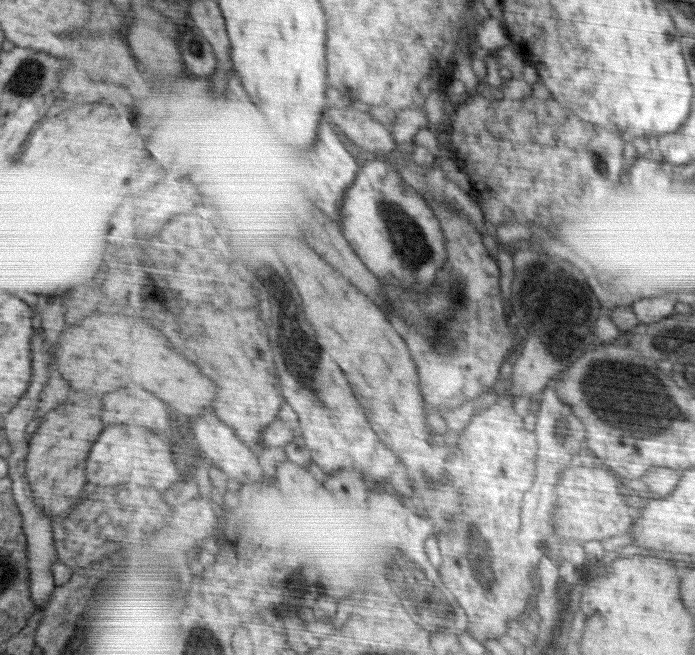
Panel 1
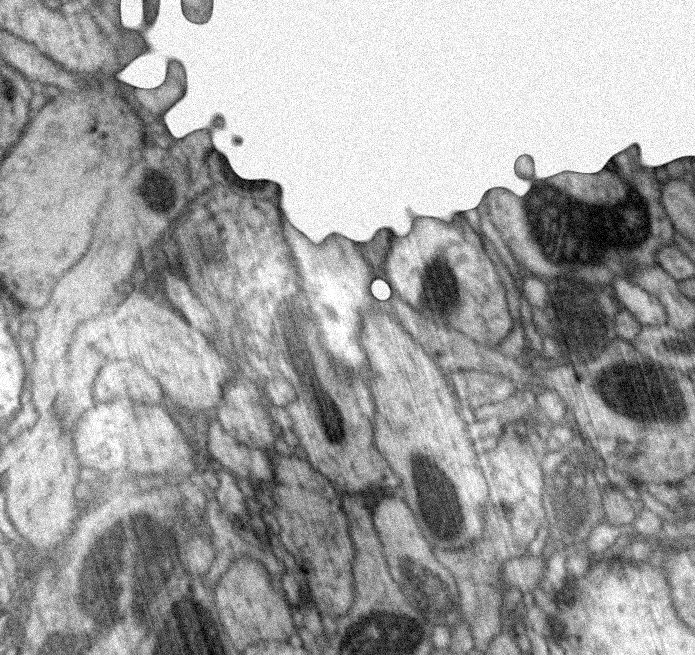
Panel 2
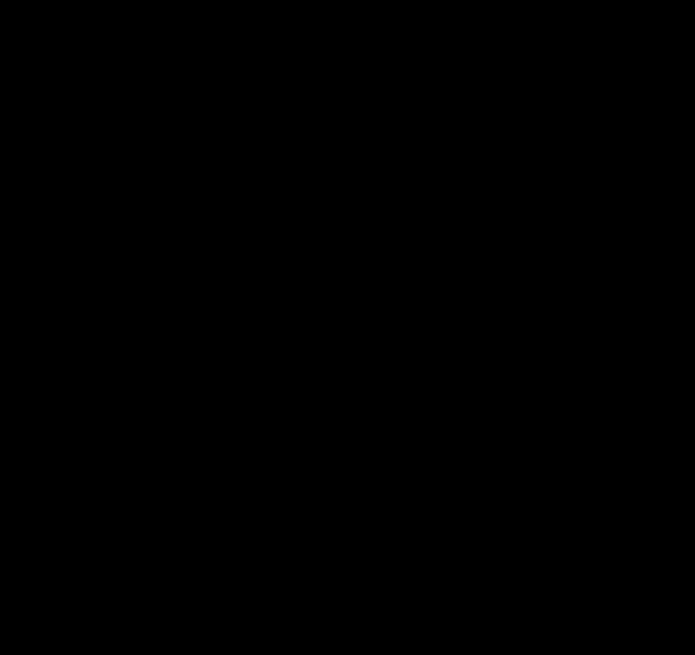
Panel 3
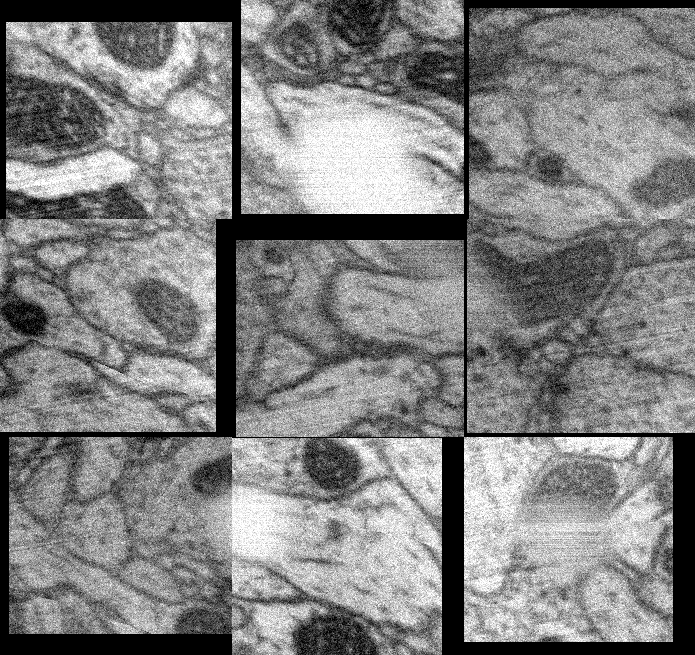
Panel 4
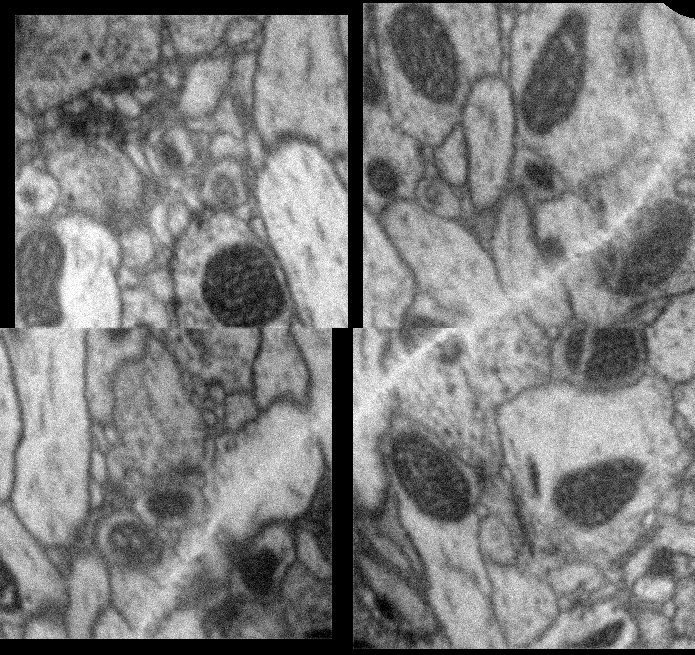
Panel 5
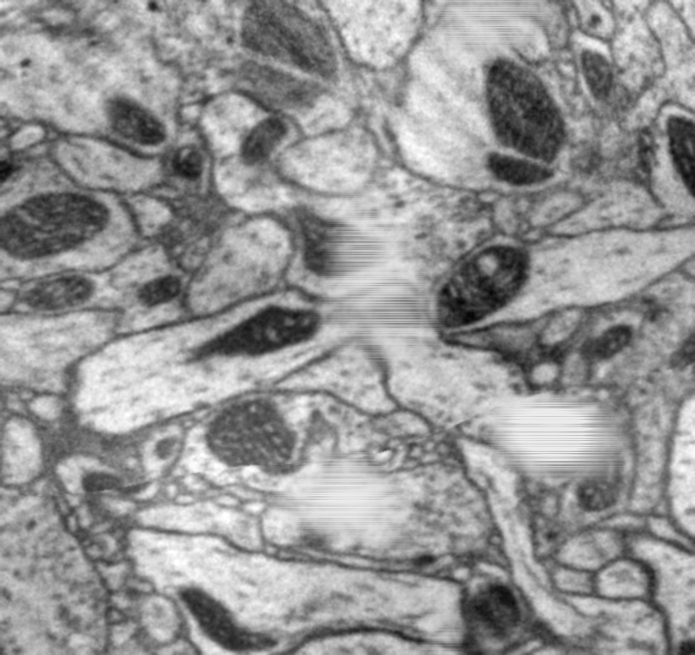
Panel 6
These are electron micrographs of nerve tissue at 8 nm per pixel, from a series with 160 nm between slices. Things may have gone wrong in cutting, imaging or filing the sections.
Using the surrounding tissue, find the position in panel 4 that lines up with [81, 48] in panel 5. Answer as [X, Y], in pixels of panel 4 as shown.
[584, 421]

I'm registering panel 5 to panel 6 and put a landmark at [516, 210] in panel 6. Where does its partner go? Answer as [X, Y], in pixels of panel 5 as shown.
[499, 481]

